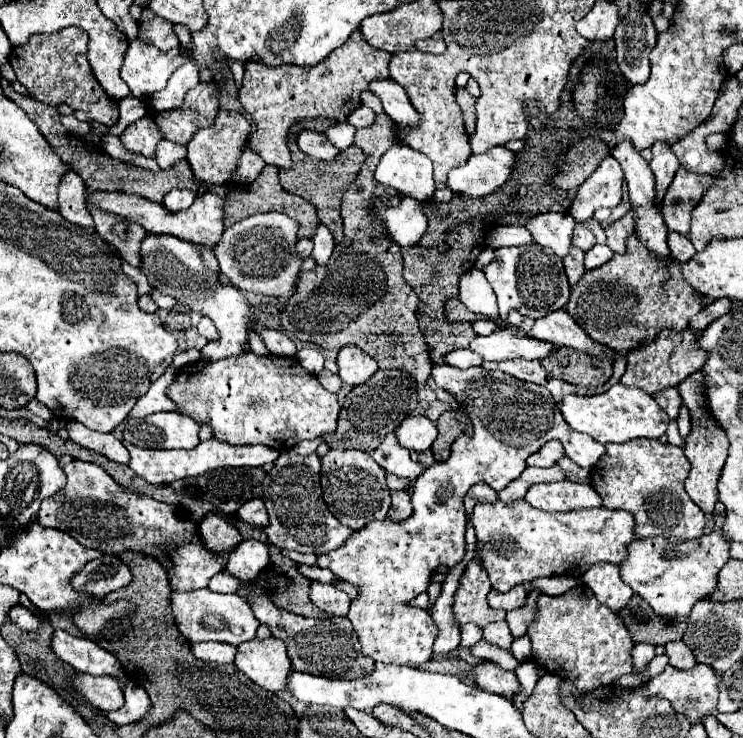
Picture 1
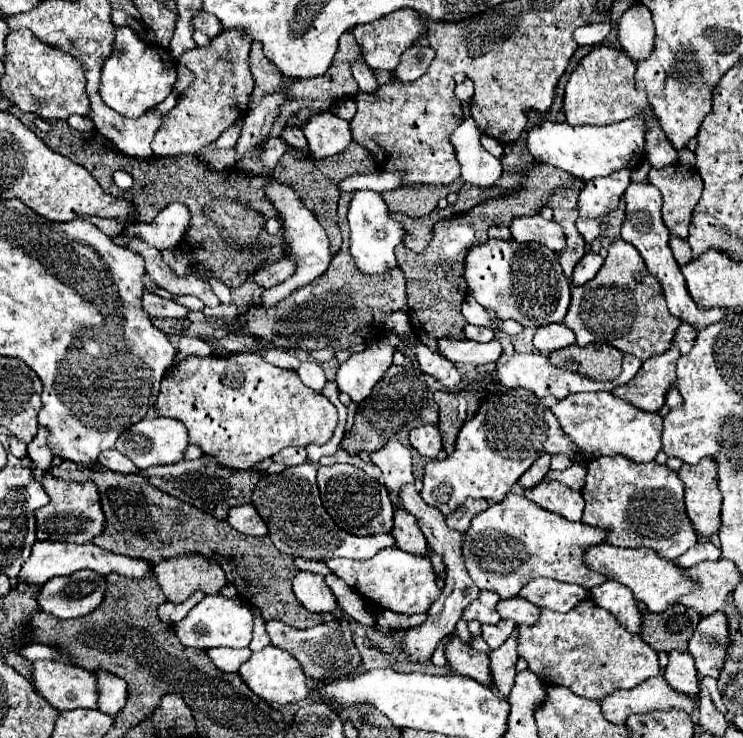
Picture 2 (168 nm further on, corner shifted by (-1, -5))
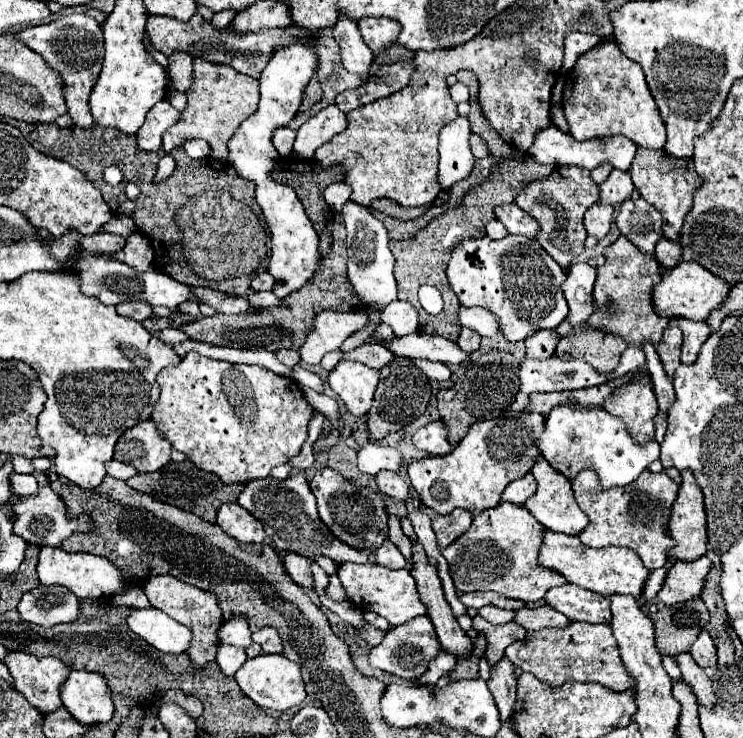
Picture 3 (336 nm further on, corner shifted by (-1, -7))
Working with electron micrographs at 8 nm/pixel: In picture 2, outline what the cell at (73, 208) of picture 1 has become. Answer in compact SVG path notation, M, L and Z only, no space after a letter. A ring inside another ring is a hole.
M86 217L90 223L94 223L102 233L106 233L108 237L118 235L124 229L124 223L118 219L102 219L102 217Z

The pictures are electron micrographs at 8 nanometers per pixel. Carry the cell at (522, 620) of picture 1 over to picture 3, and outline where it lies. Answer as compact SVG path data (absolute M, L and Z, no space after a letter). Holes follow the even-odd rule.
M504 657L498 665L494 665L488 681L488 689L494 695L496 707L500 711L500 721L508 721L514 711L516 701L516 677L514 677L514 665L508 657Z

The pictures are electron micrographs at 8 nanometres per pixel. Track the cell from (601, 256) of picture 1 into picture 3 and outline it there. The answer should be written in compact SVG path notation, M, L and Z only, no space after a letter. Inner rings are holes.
M576 263L568 271L568 279L562 283L564 297L568 301L570 325L582 325L594 313L592 289L596 281L596 269L588 263Z

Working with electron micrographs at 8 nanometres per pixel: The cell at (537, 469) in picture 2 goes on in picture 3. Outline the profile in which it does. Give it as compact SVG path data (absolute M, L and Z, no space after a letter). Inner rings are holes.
M528 473L526 477L518 479L518 481L512 481L506 491L502 493L502 501L508 501L508 503L514 503L514 505L524 505L526 499L536 491L536 481L534 477Z

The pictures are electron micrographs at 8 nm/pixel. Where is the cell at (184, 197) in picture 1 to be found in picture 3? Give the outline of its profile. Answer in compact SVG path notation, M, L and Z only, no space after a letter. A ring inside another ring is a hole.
M94 233L82 237L82 249L86 249L92 255L112 255L118 253L124 247L124 241L120 235L110 235L110 233Z

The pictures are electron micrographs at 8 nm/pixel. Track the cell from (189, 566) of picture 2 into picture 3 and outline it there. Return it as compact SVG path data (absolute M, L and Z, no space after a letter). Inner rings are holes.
M168 575L152 577L144 585L144 593L146 593L152 607L164 611L166 615L176 619L178 623L192 629L192 641L186 649L186 655L190 657L192 665L206 667L208 663L212 663L216 657L216 649L218 649L218 627L222 625L222 613L220 613L216 597L212 593L202 593L202 589L188 585L184 581L178 581L172 575L170 577Z

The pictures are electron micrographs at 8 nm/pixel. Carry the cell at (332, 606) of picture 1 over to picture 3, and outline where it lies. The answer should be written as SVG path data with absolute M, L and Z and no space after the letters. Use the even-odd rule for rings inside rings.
M286 553L282 563L284 563L286 573L290 575L290 579L296 585L300 585L304 589L312 589L312 571L310 571L312 561L310 559L306 559L306 557L298 555L298 553Z

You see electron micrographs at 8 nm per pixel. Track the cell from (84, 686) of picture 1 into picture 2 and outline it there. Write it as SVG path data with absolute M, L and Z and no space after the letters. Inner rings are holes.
M34 661L34 689L56 709L98 709L98 677L76 665Z

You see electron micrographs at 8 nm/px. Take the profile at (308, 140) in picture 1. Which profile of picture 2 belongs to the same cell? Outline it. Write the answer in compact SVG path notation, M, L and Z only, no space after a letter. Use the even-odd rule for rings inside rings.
M292 127L292 129L284 129L284 131L280 133L280 137L282 137L282 139L284 139L288 145L298 147L300 151L306 151L306 153L310 155L308 141L306 141L306 137L304 137L304 133L302 133L300 129L296 129L296 127Z

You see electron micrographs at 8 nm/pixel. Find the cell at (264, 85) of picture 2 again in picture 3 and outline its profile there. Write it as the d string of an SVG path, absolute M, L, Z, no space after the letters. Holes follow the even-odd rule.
M149 15L145 31L150 40L150 45L154 49L158 49L160 53L164 53L166 57L170 57L176 51L186 51L194 59L230 65L238 73L244 73L244 75L254 77L254 79L260 77L264 65L274 55L274 49L278 49L280 45L292 45L294 41L302 41L302 39L310 37L310 33L306 33L306 29L294 29L294 27L262 29L260 33L234 33L232 27L214 29L200 15L194 15L188 23L172 19L172 17L164 17L164 15Z

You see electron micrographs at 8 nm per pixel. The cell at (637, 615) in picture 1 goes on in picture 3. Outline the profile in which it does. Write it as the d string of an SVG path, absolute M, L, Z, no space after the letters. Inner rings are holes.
M652 599L642 605L642 611L654 621L656 645L662 655L686 653L710 619L702 599L678 603L678 609Z

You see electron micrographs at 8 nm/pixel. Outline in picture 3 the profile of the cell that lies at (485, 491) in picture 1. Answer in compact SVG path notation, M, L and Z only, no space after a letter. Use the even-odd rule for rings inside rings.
M454 509L450 515L436 515L432 519L432 528L440 549L458 539L470 527L470 523L472 523L472 513L464 509Z

